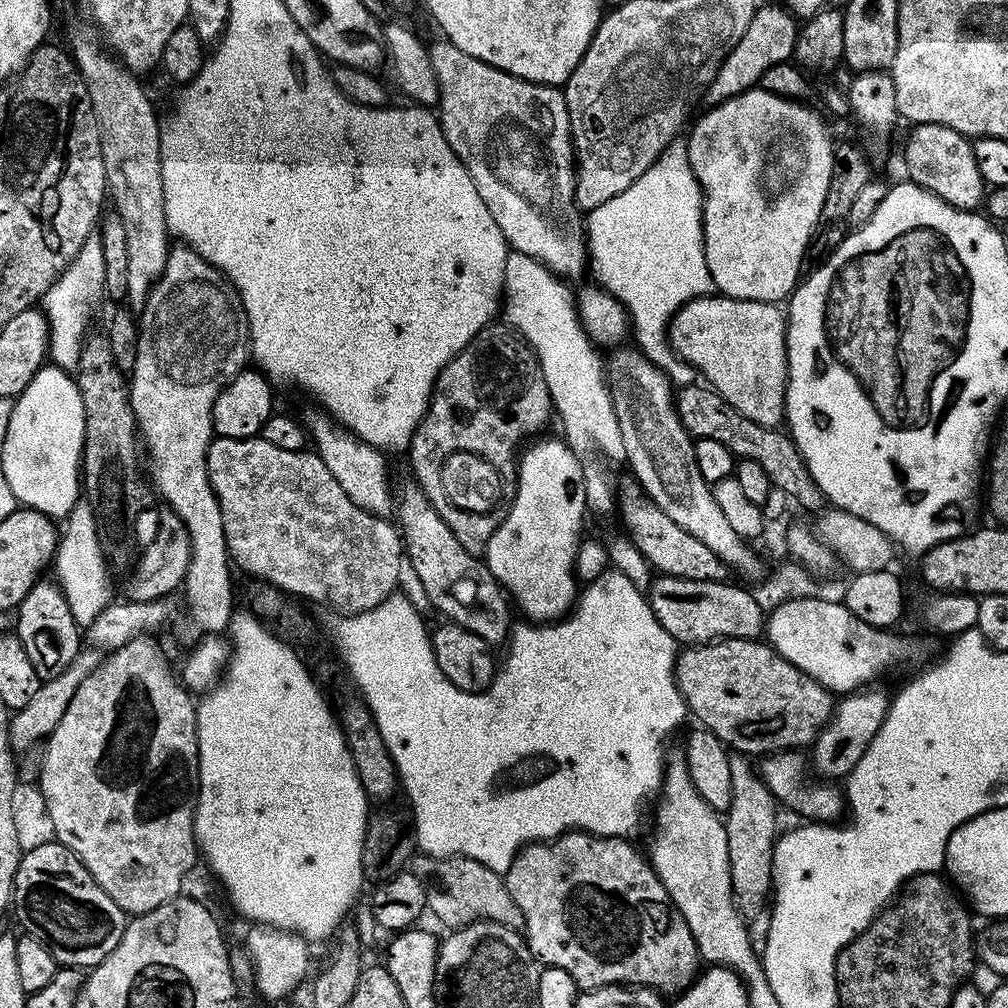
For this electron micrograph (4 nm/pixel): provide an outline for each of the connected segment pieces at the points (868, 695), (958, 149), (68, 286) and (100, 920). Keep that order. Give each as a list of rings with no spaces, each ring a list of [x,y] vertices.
[[[868,686],[863,690],[857,690],[851,694],[845,695],[844,700],[835,705],[832,709],[832,716],[828,720],[820,733],[816,735],[816,743],[810,748],[810,764],[813,769],[816,768],[821,772],[821,777],[832,778],[828,776],[847,777],[848,773],[854,770],[854,766],[858,766],[858,758],[862,758],[862,754],[866,754],[868,743],[874,738],[874,734],[878,734],[878,730],[882,726],[882,722],[886,718],[890,707],[890,696],[887,696],[882,689],[876,688],[880,686]]]
[[[938,123],[917,124],[911,130],[904,152],[909,181],[950,206],[964,211],[977,209],[985,199],[986,185],[974,158],[973,143],[952,127]]]
[[[89,238],[42,297],[42,311],[48,317],[48,356],[55,367],[72,370],[80,363],[88,323],[92,320],[92,307],[102,300],[103,292],[103,248],[99,239]]]
[[[51,843],[36,844],[29,852],[27,849],[21,855],[12,891],[14,916],[16,912],[27,935],[47,946],[57,965],[91,970],[106,959],[110,950],[118,946],[118,942],[122,942],[122,934],[130,916],[129,913],[123,912],[118,902],[114,902],[114,898],[110,898],[110,894],[106,894],[106,890],[102,890],[102,886],[98,886],[98,882],[94,882],[90,870],[86,870],[86,866],[66,845]]]

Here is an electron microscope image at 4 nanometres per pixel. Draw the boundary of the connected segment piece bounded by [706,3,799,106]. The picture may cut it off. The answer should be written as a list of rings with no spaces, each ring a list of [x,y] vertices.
[[[772,4],[769,8],[757,7],[750,26],[746,26],[746,34],[742,34],[742,38],[738,38],[738,42],[728,51],[727,56],[719,61],[714,75],[706,84],[709,105],[715,106],[723,100],[749,92],[751,88],[759,85],[766,70],[779,63],[788,62],[795,55],[799,23],[785,5],[778,4]]]

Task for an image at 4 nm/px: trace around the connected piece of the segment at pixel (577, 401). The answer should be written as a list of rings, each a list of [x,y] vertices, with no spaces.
[[[509,251],[504,271],[502,316],[535,352],[552,395],[555,415],[564,423],[563,439],[582,466],[588,512],[608,516],[618,508],[618,492],[608,481],[608,468],[600,451],[621,451],[606,368],[578,315],[574,292],[533,256]]]

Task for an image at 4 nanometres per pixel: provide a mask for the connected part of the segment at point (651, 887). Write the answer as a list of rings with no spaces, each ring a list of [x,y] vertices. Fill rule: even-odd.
[[[573,830],[562,836],[547,842],[533,842],[524,845],[516,857],[512,859],[512,865],[503,873],[504,885],[510,890],[510,898],[520,910],[522,917],[522,932],[528,942],[528,948],[541,965],[561,968],[574,978],[577,989],[587,990],[601,988],[611,984],[623,984],[625,986],[643,986],[655,988],[661,994],[679,994],[694,982],[694,977],[701,971],[702,961],[700,951],[690,934],[690,926],[686,926],[686,918],[674,906],[670,894],[666,894],[666,886],[658,878],[658,874],[652,869],[651,863],[643,851],[628,845],[627,839],[618,836],[593,836],[591,832]]]

